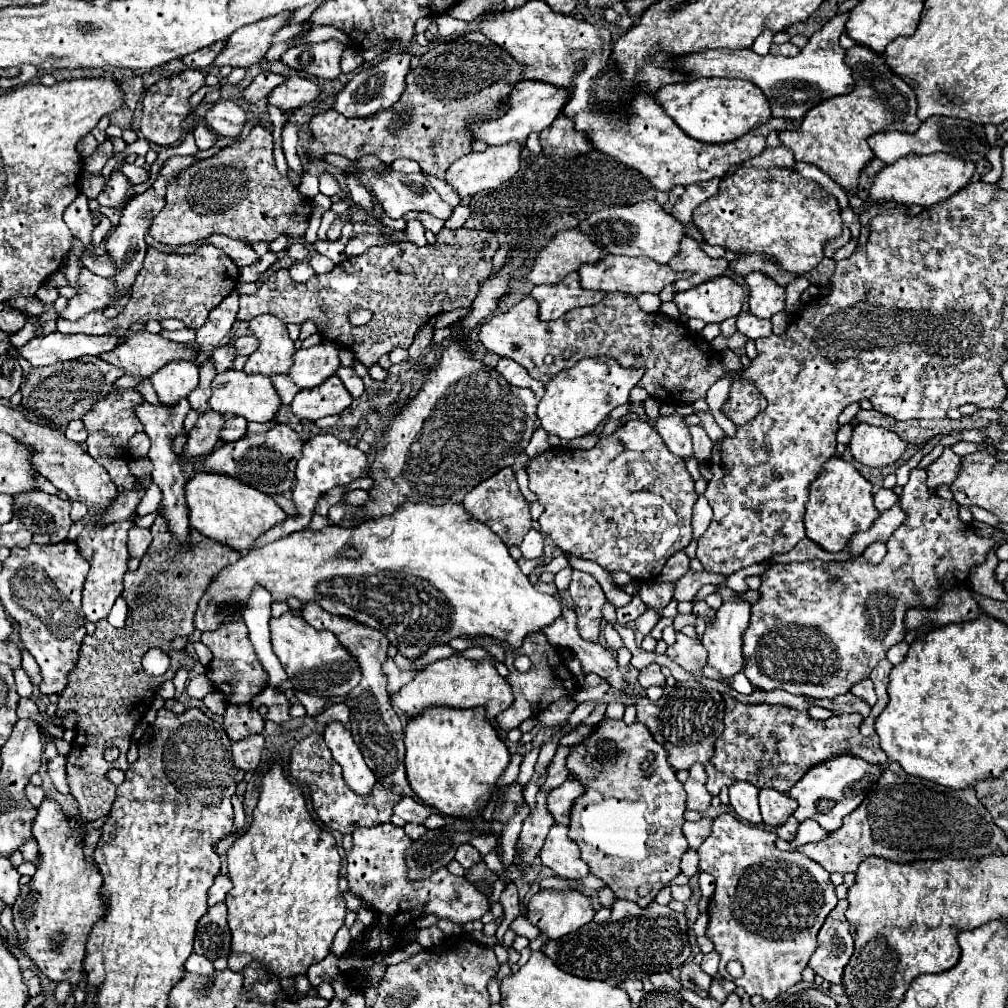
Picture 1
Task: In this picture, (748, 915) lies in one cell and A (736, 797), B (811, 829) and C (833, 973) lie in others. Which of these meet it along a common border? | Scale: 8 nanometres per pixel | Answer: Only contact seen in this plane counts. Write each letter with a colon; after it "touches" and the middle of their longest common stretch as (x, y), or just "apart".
A: touches (743, 820)
B: touches (783, 849)
C: touches (819, 930)

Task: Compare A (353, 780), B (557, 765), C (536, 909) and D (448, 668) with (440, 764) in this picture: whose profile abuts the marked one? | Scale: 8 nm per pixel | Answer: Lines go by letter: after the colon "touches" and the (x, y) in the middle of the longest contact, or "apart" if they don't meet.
A: apart
B: apart
C: apart
D: touches (454, 708)

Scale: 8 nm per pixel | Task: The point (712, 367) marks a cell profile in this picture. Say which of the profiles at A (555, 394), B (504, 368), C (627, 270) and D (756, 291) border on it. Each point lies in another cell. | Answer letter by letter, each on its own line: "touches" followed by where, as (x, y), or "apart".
A: touches (602, 356)
B: touches (524, 368)
C: touches (621, 292)
D: apart

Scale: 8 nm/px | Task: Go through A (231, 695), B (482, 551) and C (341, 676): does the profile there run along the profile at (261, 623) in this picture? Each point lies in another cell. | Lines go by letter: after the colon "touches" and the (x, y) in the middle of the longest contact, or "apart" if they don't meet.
A: touches (254, 651)
B: touches (251, 590)
C: touches (274, 651)

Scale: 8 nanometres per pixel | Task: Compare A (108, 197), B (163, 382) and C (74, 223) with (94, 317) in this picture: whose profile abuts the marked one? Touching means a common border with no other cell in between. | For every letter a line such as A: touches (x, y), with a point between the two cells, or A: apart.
A: apart
B: apart
C: apart

